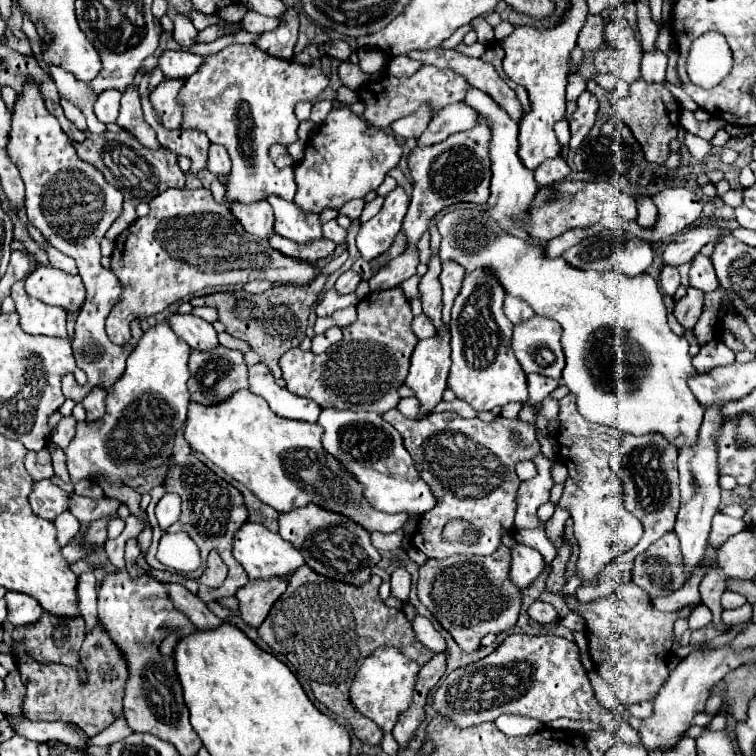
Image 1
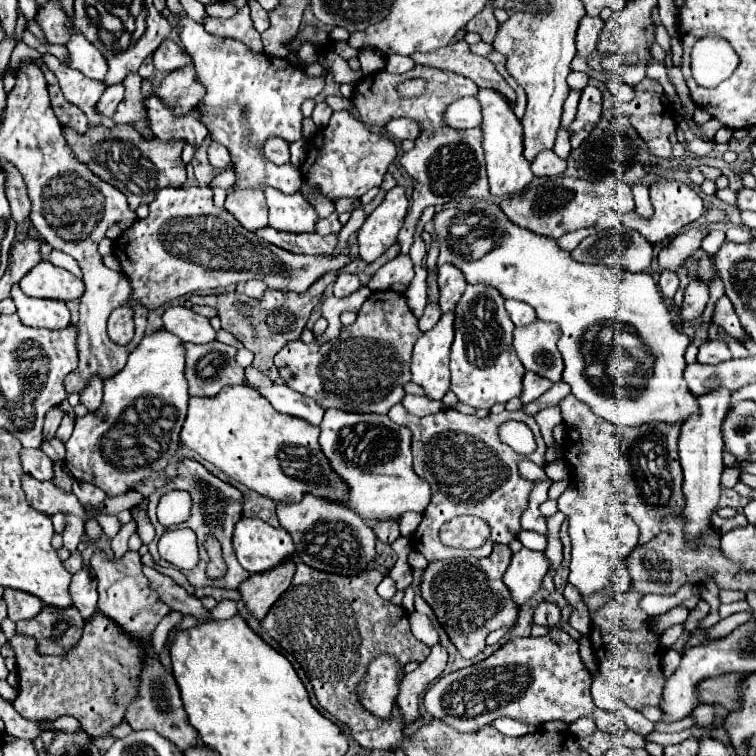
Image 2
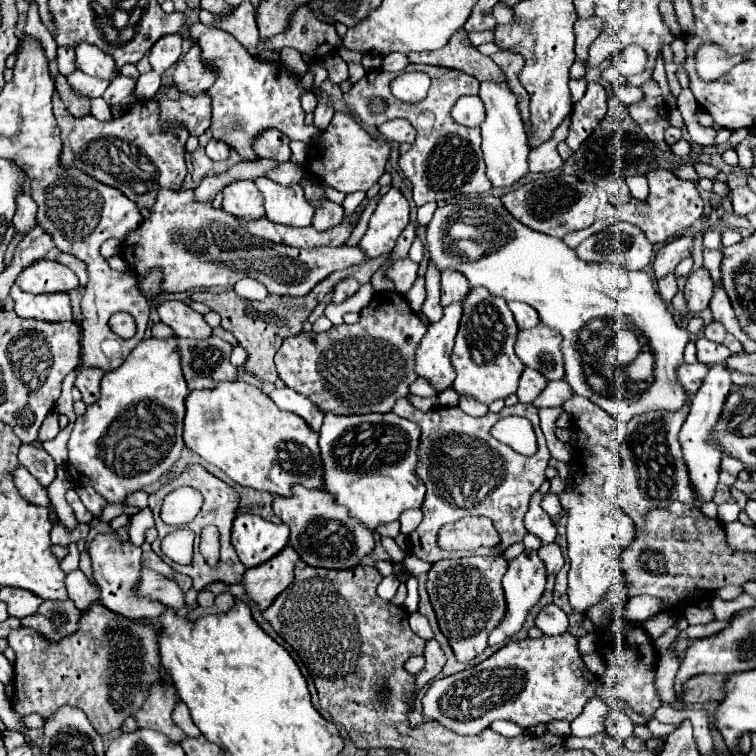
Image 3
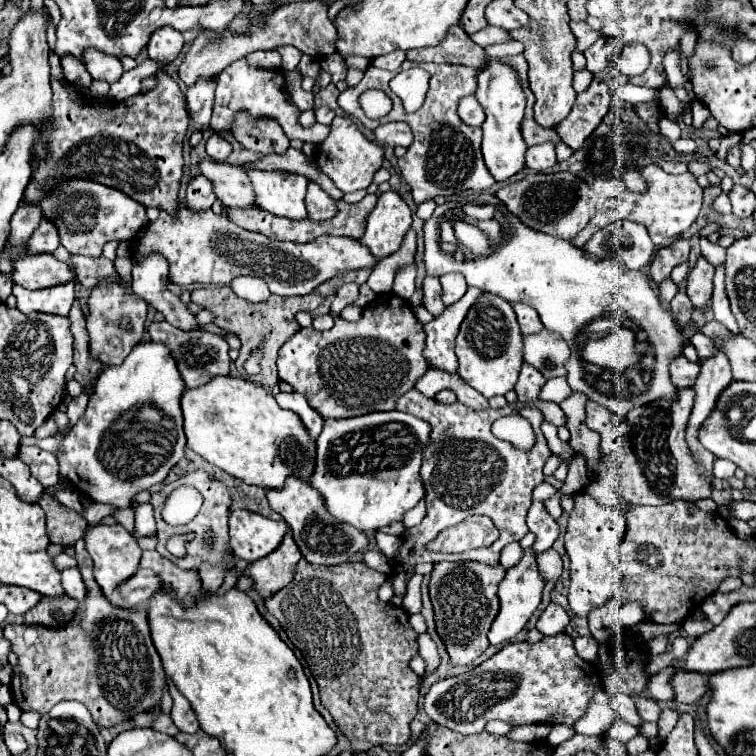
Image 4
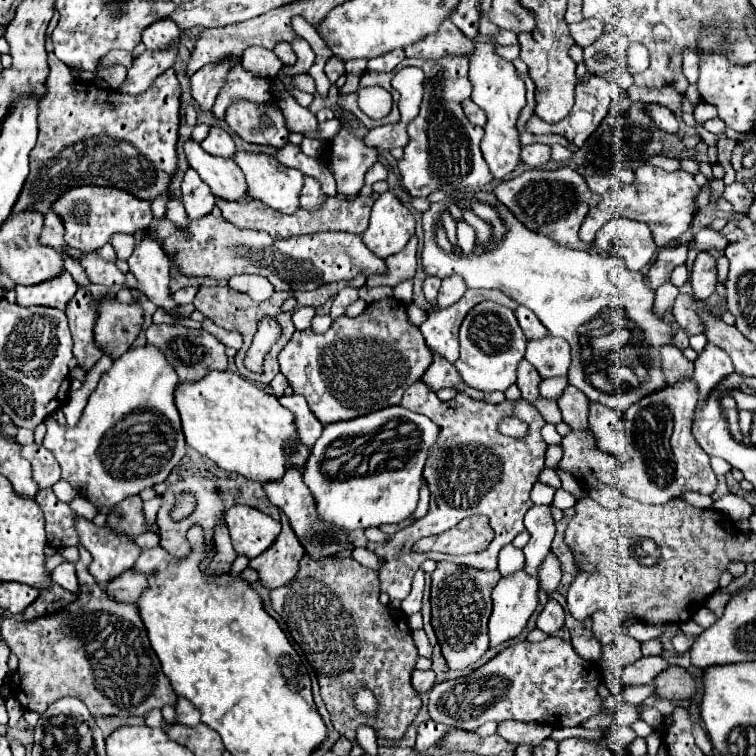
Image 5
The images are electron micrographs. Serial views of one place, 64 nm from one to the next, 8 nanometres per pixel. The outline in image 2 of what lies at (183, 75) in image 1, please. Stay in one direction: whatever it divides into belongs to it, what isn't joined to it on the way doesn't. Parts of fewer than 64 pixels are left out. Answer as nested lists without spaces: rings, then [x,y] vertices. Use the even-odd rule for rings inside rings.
[[[164,40],[160,48],[154,52],[152,60],[156,70],[162,70],[162,72],[174,72],[192,64],[192,58],[172,40]]]

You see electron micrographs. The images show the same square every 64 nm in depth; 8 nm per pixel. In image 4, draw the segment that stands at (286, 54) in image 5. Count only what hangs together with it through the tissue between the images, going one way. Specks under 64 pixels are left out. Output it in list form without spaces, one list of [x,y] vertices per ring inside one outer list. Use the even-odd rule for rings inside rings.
[[[281,46],[277,49],[282,57],[282,68],[288,71],[295,71],[297,70],[297,65],[300,62],[302,53],[294,46]]]

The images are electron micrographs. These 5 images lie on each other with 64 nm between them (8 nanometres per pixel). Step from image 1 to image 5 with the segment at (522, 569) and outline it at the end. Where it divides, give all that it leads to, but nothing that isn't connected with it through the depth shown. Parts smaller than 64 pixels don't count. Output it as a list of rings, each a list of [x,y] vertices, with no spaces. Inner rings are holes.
[[[518,570],[510,576],[504,576],[494,592],[492,592],[492,600],[494,600],[494,610],[492,610],[492,616],[490,616],[490,624],[488,624],[488,636],[490,636],[490,646],[498,646],[510,638],[516,638],[524,626],[528,624],[528,618],[532,616],[532,612],[536,610],[538,606],[538,580],[534,576],[528,576],[528,572]]]

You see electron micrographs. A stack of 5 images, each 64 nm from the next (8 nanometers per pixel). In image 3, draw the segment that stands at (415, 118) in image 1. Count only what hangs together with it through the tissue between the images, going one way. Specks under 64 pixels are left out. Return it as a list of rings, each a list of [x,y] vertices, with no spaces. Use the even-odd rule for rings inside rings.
[[[396,118],[396,120],[390,120],[390,122],[384,122],[380,128],[380,134],[384,140],[388,142],[410,142],[414,144],[414,136],[416,136],[416,130],[412,128],[412,124],[408,120],[402,120],[402,118]]]

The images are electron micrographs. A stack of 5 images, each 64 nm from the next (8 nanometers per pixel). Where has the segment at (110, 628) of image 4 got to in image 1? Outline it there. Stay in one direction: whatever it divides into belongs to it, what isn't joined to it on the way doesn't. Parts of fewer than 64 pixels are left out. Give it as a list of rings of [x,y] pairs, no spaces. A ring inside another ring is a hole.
[[[100,624],[90,634],[86,634],[86,640],[80,650],[80,658],[88,672],[86,684],[78,680],[76,668],[62,664],[46,666],[34,662],[30,656],[24,654],[18,656],[18,670],[26,686],[24,714],[28,720],[72,722],[92,738],[102,730],[106,730],[122,714],[122,698],[124,698],[124,684],[128,678],[128,666],[120,650],[116,648],[116,644],[110,640],[110,636],[104,632]]]

